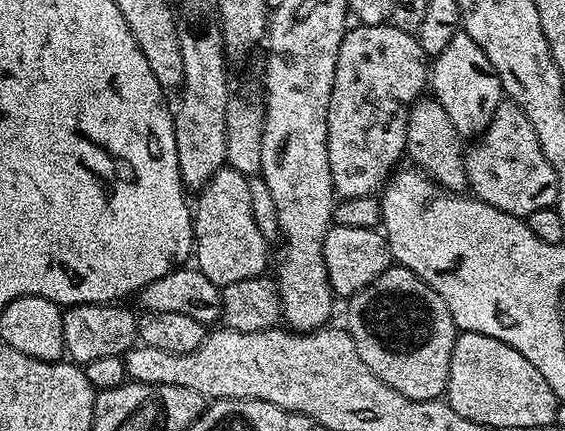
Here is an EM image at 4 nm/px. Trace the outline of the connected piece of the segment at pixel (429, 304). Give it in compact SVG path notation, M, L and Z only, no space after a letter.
M398 265L389 266L381 277L377 277L377 281L350 296L348 303L351 304L347 307L345 330L353 337L353 345L357 345L361 361L369 365L378 379L410 400L438 399L446 392L457 328L449 313L449 305L445 305L445 301L441 301L441 297L433 293L433 289L425 285L421 277L417 277L417 273Z

